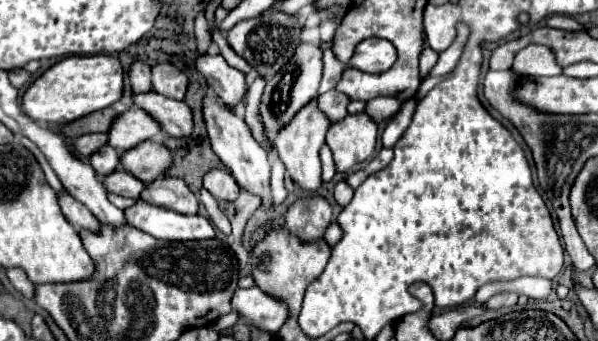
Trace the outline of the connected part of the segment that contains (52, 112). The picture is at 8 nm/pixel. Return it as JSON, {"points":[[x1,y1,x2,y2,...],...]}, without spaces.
{"points":[[111,55,65,57,47,69,23,95,25,113,41,123,67,125,93,111,105,109,123,95,123,65]]}

